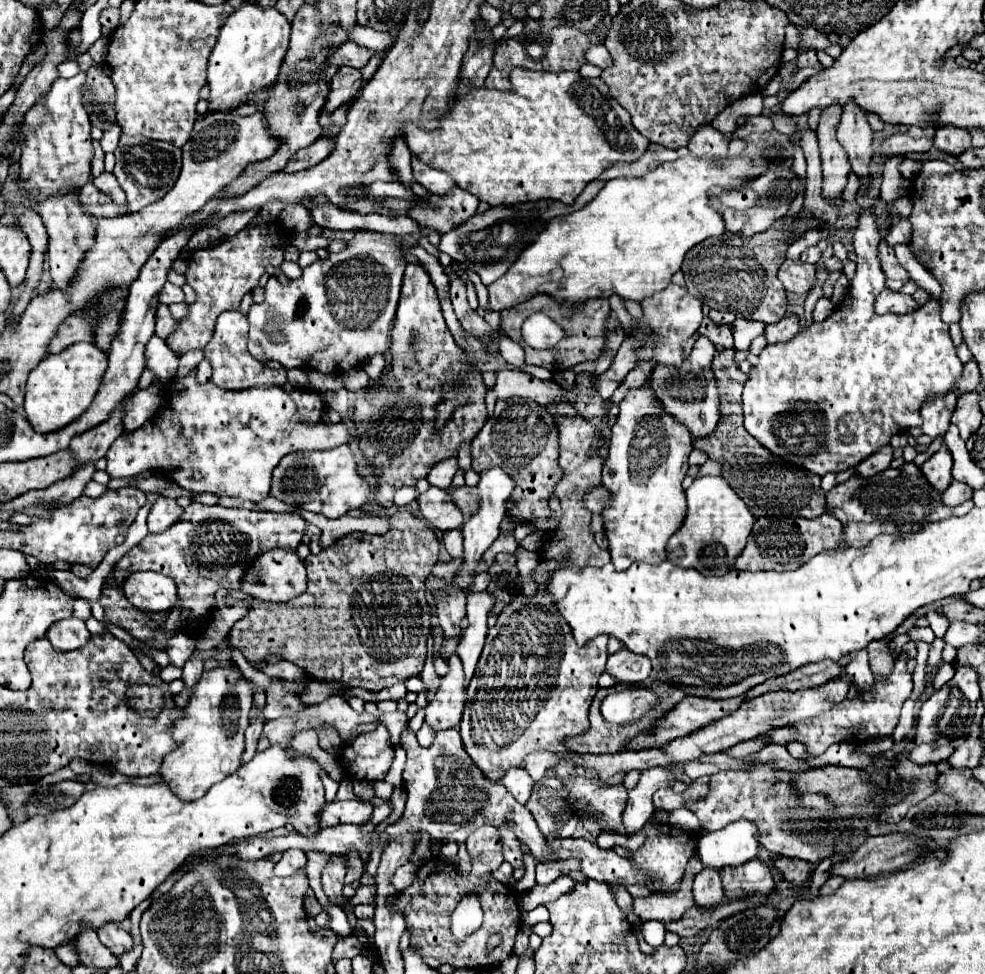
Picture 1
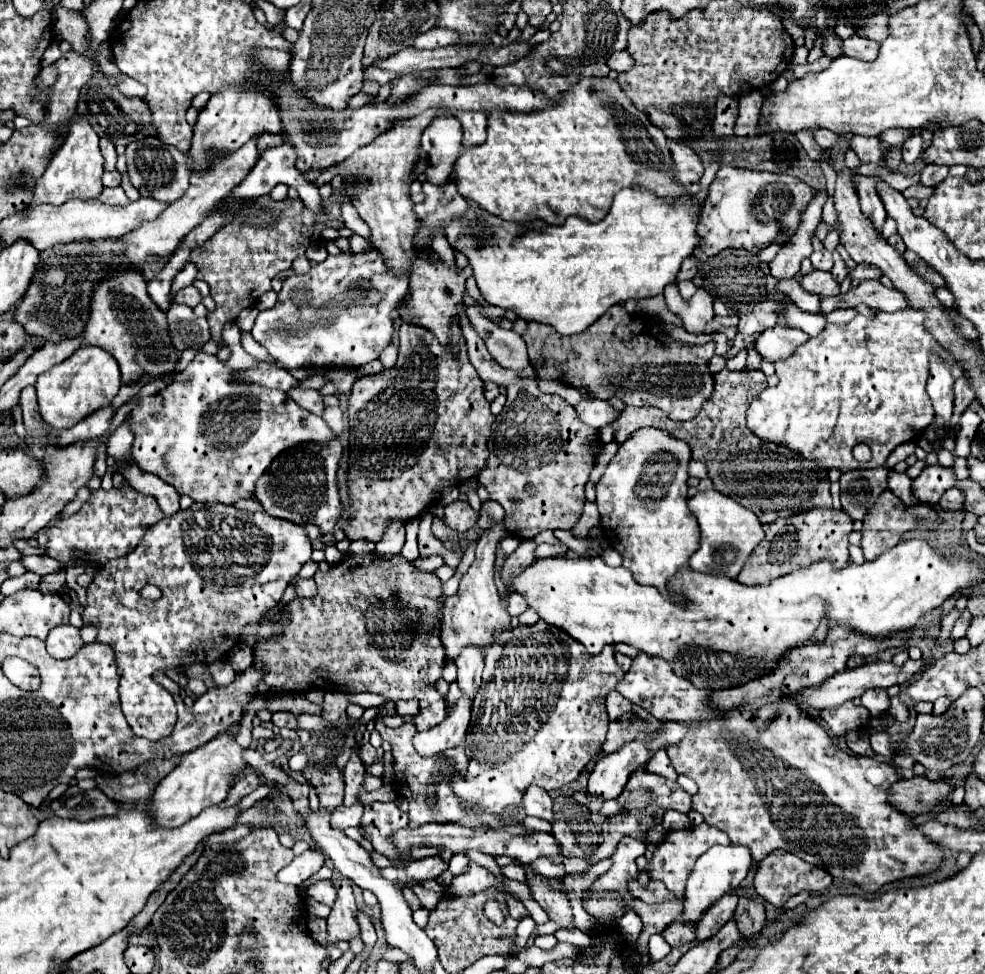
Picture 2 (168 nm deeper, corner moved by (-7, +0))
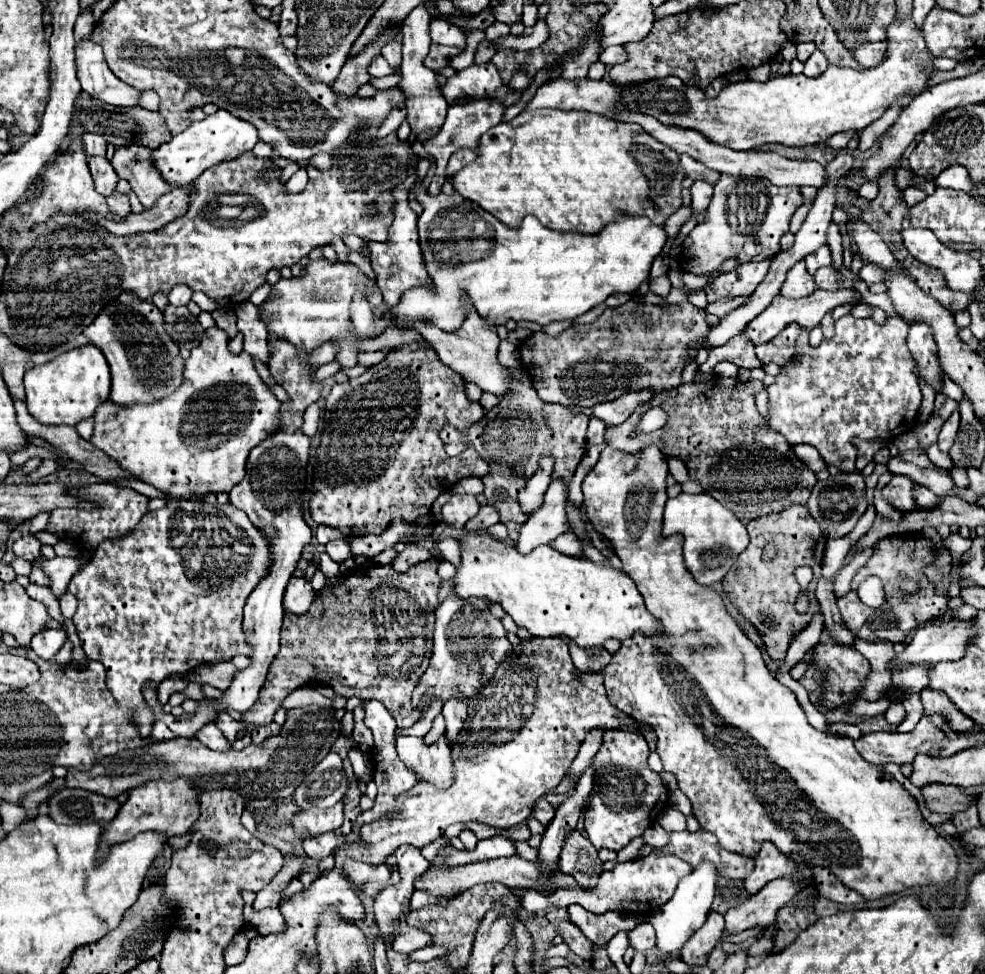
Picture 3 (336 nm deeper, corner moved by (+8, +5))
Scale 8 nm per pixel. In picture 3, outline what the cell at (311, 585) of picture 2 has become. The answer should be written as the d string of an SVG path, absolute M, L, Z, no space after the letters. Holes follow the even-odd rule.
M291 577L289 585L285 589L285 599L283 599L283 607L291 613L305 613L309 609L313 601L313 587L307 579L299 579L299 577Z

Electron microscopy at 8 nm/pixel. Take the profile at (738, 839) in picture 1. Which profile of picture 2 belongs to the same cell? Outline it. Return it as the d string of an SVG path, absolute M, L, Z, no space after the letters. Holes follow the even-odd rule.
M712 846L708 852L704 852L698 860L696 866L688 878L686 886L686 898L684 898L684 908L682 908L682 924L698 924L704 912L718 902L724 894L736 890L740 882L746 878L748 870L752 866L752 856L748 854L746 846Z

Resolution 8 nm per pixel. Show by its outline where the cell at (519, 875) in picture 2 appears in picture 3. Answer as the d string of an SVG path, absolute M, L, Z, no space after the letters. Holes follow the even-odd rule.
M417 889L411 897L411 909L417 909L417 907L423 907L423 905L429 905L429 903L439 903L441 899L445 897L437 897L437 895L431 895L429 891L421 891Z

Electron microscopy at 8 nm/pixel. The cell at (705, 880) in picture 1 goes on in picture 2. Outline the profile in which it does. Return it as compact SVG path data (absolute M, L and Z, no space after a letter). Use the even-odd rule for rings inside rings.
M726 894L724 898L720 898L720 902L716 902L716 906L712 906L712 910L708 910L708 914L704 914L704 918L698 922L696 926L698 942L710 940L734 916L736 904L738 898L734 894Z

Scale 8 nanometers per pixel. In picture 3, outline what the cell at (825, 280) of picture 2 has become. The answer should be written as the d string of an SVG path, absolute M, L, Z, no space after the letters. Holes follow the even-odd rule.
M821 267L817 269L817 273L813 275L813 281L817 287L821 289L843 289L843 287L853 287L853 281L855 277L851 275L851 269L847 267Z

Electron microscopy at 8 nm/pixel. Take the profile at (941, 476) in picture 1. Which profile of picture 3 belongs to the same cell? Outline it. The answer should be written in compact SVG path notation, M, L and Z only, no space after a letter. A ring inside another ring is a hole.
M893 475L891 481L883 487L883 497L899 511L909 511L915 509L915 501L913 501L913 481L909 481L909 477L901 477L901 475Z

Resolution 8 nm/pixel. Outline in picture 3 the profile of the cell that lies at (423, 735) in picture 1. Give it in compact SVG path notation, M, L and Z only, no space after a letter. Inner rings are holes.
M431 557L429 561L421 561L413 565L409 571L399 573L391 565L369 565L369 567L357 567L353 571L347 571L341 575L339 585L327 585L323 591L315 595L315 601L309 609L309 613L303 613L303 617L295 617L293 613L285 611L285 621L281 629L281 651L273 661L273 667L269 669L267 681L261 687L259 699L255 705L243 715L245 723L255 725L267 725L273 721L275 711L281 707L283 699L293 693L297 687L303 685L329 685L343 697L361 697L363 701L377 699L381 701L393 719L397 721L399 729L409 729L419 717L421 711L411 707L411 693L417 687L423 671L427 669L431 647L433 647L433 611L439 605L437 591L441 585L441 577L437 575L439 559ZM339 589L349 589L349 595L341 597L341 603L327 603L327 597Z

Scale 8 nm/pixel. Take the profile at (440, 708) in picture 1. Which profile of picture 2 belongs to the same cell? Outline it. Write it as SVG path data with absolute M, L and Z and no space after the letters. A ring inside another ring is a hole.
M460 698L456 708L446 716L446 720L432 728L430 732L418 732L414 738L414 748L422 758L430 758L434 754L440 754L448 748L456 748L464 744L464 736L470 724L470 706L468 698Z

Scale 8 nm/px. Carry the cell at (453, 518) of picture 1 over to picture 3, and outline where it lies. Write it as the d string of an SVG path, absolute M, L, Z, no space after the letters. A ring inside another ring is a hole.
M453 495L451 501L447 501L441 507L441 517L445 525L461 529L477 511L479 511L479 503L473 495Z

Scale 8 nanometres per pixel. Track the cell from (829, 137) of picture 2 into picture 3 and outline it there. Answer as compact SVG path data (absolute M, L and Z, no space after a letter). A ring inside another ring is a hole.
M835 133L833 137L829 137L829 141L825 141L825 147L829 147L833 153L839 153L847 147L851 137L857 137L859 133Z

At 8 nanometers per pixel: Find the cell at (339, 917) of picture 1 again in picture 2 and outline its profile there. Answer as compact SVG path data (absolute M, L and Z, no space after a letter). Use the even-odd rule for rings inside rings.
M322 880L322 882L312 884L312 886L308 888L308 892L306 892L306 894L308 894L308 896L312 896L314 900L318 900L318 902L328 904L328 906L332 906L332 904L334 904L334 900L336 900L336 888L334 888L332 880Z

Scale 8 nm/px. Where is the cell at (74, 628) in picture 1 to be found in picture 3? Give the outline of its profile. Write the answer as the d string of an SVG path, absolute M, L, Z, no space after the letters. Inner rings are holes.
M61 627L59 629L45 629L31 639L31 649L41 659L53 659L65 641L67 641L67 635Z

